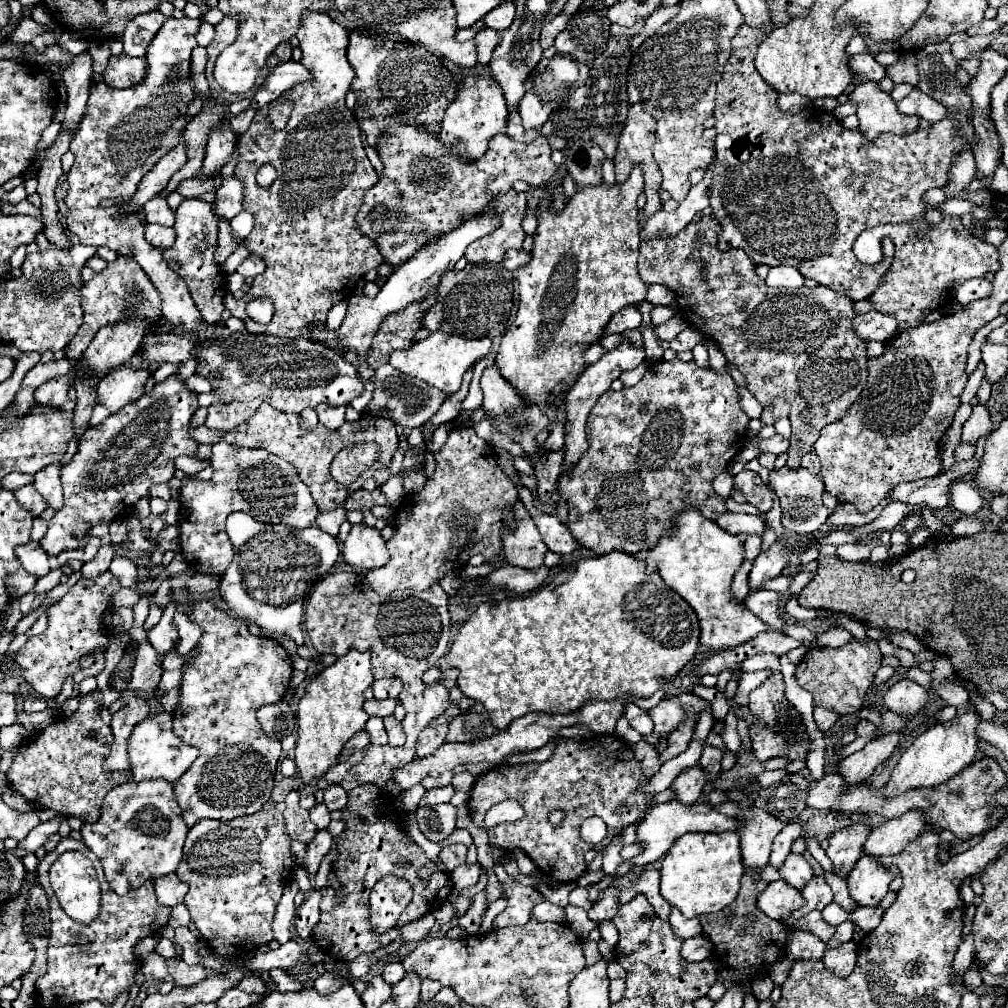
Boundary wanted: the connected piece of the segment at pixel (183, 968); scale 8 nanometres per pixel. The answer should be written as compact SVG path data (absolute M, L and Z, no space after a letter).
M177 957L169 959L167 967L169 967L169 975L175 979L175 985L181 985L181 987L191 987L207 977L207 969L203 965L191 967L183 959L177 959Z

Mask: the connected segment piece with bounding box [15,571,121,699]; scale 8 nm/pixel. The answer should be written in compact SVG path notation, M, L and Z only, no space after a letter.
M107 571L95 579L79 579L69 593L55 605L47 609L47 629L39 637L31 637L15 655L21 667L23 679L45 699L59 695L63 681L81 669L79 661L85 655L95 655L99 649L107 651L111 643L111 631L103 623L103 613L111 609L111 597L121 585Z

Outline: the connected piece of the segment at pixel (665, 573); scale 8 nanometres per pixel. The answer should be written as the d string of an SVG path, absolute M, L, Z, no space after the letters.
M685 509L677 517L675 527L659 539L659 545L655 545L653 551L647 553L645 561L649 573L657 571L661 579L693 607L701 625L701 645L713 651L723 651L747 643L761 631L771 629L759 621L745 603L733 599L731 583L745 561L741 539L723 531L715 521L703 517L699 511Z

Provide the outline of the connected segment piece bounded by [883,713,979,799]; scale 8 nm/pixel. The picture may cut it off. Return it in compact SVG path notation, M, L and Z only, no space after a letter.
M967 713L961 717L955 717L953 721L945 725L933 725L923 735L919 735L913 745L903 753L899 763L895 765L891 779L887 781L883 795L887 799L899 797L901 793L917 787L937 787L939 783L945 783L953 775L957 775L961 769L971 765L975 761L977 753L977 735L975 727L979 723L977 713Z

